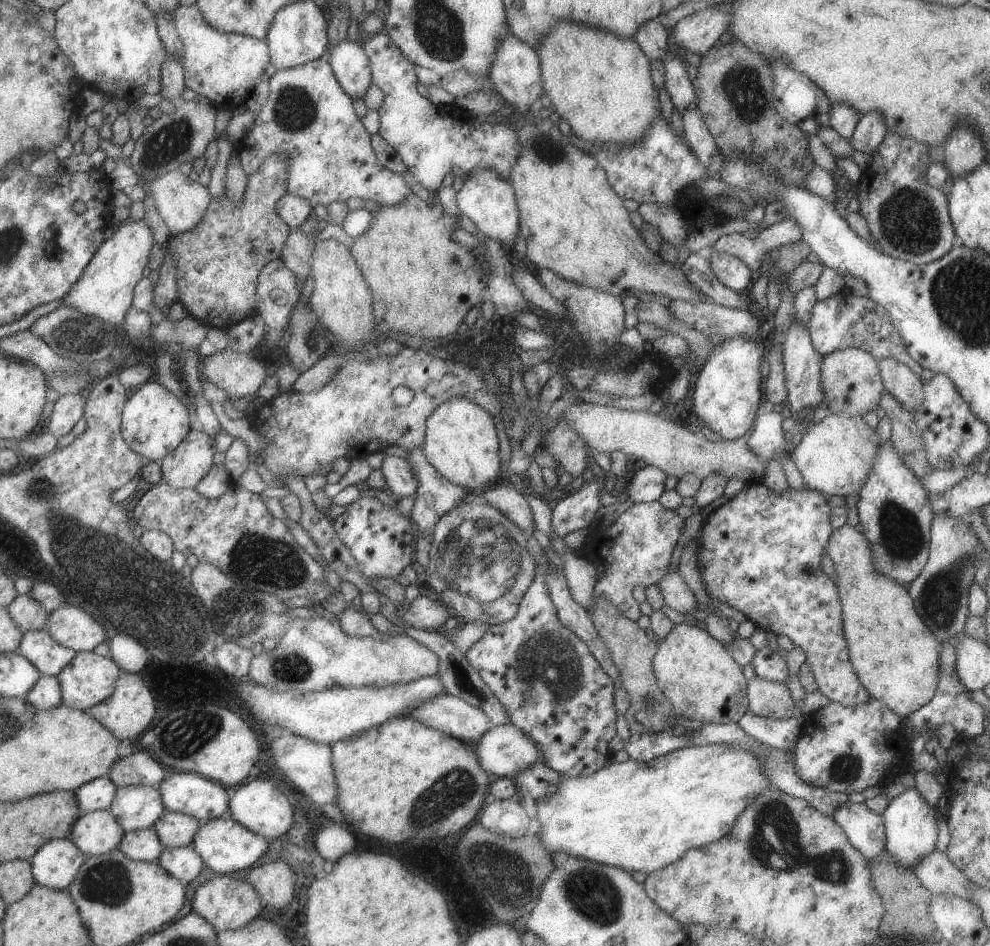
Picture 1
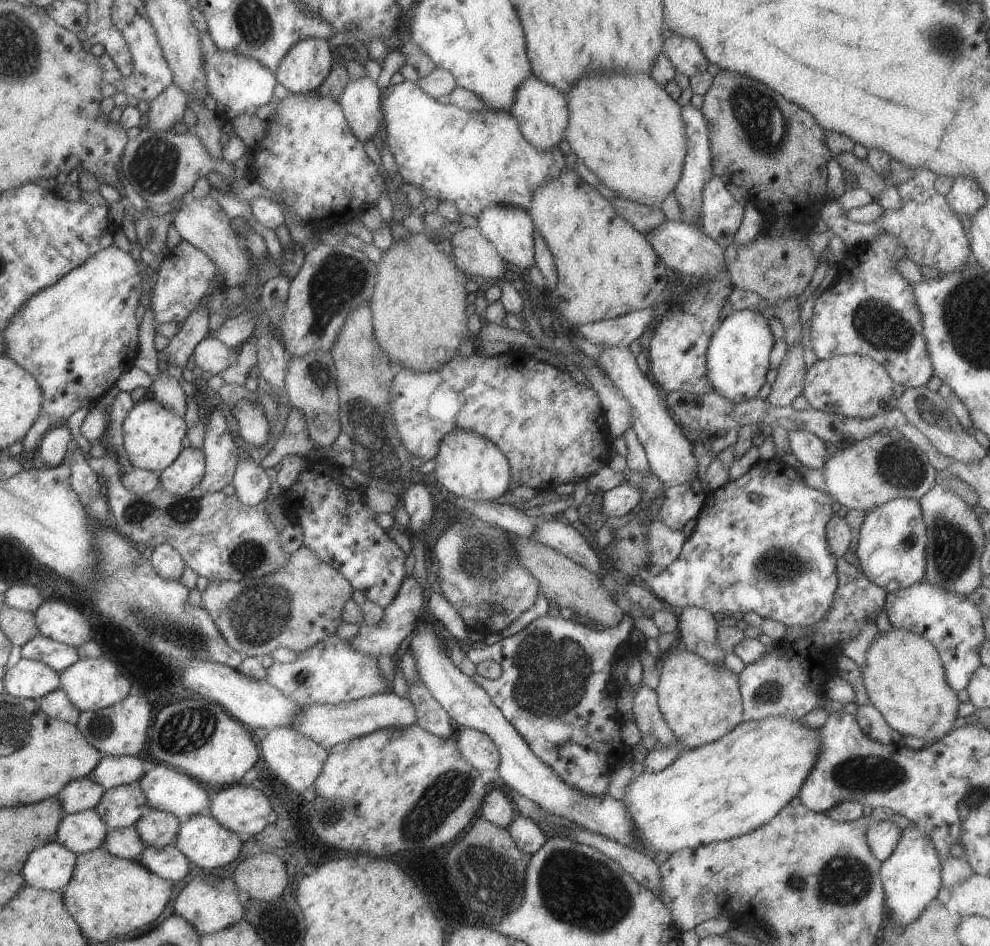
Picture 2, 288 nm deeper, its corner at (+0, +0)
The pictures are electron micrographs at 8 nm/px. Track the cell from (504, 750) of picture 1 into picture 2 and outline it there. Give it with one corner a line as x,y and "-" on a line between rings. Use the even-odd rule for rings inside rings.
465,728
461,730
461,734
457,734
455,738
459,752
463,754
463,758
479,772
495,772
499,768
501,762
501,754
495,746
495,742
479,732
479,730
471,730

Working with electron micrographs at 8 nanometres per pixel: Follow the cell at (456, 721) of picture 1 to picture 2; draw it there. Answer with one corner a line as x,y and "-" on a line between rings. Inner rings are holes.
391,692
391,694
377,694
337,706
325,706
325,704
305,706
301,714
293,720
293,730
305,734
325,750
331,750
335,744
349,742
353,738
363,738
375,730
385,730
385,728
397,730
401,726
413,726
413,724
417,724
413,702
409,698
401,698

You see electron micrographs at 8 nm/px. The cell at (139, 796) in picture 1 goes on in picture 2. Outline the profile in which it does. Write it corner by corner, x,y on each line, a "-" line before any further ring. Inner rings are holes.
137,784
105,790
101,802
95,806
95,812
103,818
109,830
131,828
149,810
151,808
147,804
147,798

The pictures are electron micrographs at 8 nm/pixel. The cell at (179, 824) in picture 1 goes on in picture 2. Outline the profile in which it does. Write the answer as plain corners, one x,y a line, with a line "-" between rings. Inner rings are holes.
149,810
143,818
135,822
137,834
145,842
145,846
153,846
153,848
175,844
179,826
181,822
177,820
177,816
159,810

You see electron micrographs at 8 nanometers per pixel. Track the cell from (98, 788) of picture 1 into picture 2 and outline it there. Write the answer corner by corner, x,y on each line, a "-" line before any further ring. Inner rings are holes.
91,776
79,778
69,782
59,794
59,802
65,810
65,814
79,814
83,810
93,810
103,796
105,788
99,786

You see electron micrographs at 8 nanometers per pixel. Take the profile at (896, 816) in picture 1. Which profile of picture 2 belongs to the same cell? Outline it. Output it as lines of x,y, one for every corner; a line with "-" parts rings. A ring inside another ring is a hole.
909,824
905,830
901,830
895,850
885,862
881,862
879,872
885,892
885,910
889,910
891,920
895,920
895,924
899,926
915,922
941,888
941,860
935,850
935,844
915,824

